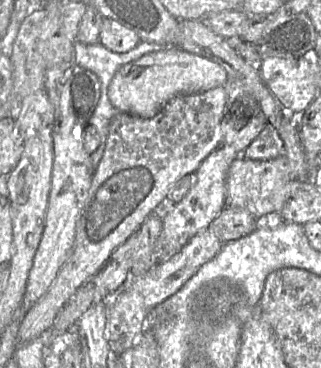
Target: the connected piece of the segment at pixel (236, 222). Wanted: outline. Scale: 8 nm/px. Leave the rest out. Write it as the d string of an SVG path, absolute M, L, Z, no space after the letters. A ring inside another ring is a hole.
M225 207L209 227L215 236L226 244L252 233L257 226L257 218L246 209Z

